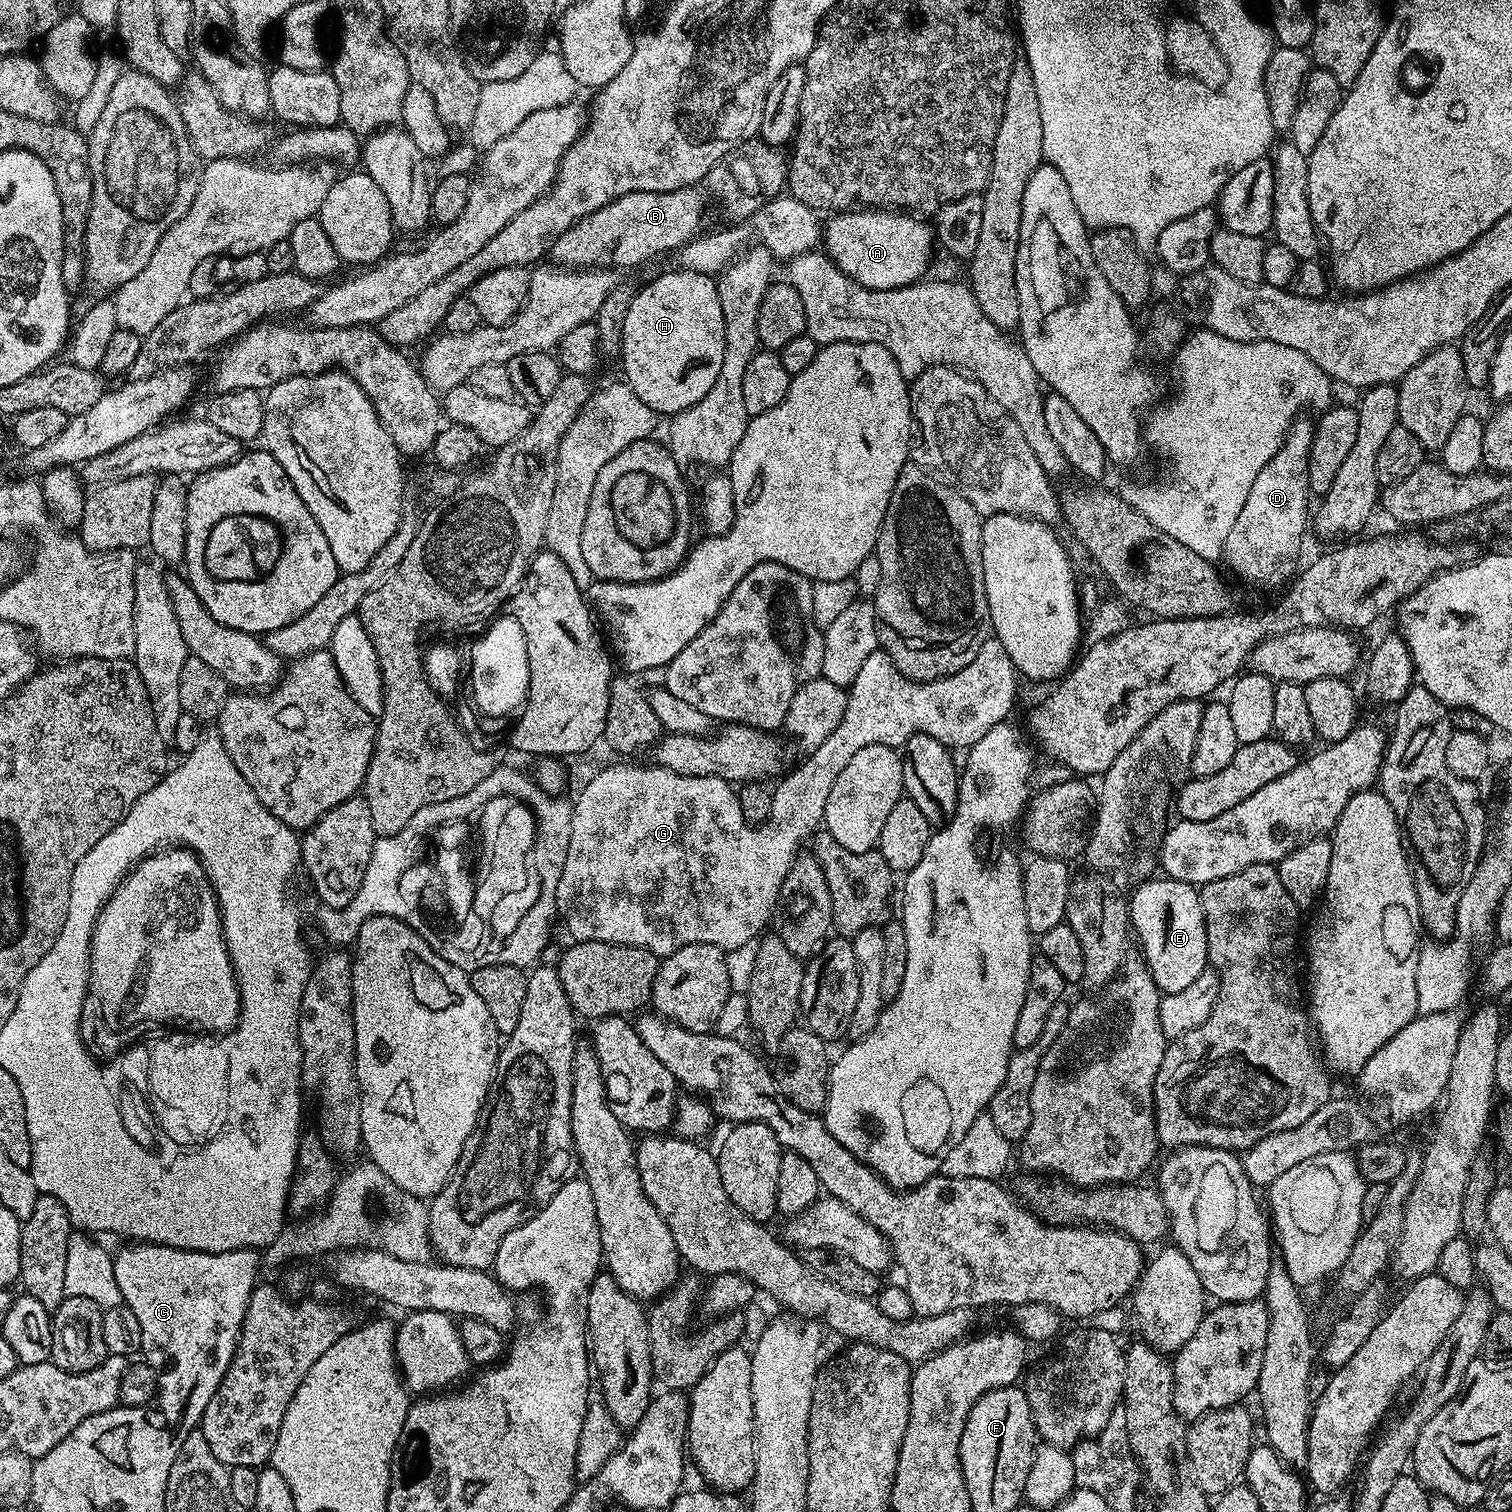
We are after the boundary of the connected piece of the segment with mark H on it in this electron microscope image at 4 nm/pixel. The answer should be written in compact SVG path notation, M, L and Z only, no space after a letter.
M677 267L676 272L664 272L661 276L656 276L644 289L637 291L630 302L630 310L626 310L626 326L622 326L622 346L620 347L619 359L624 360L624 376L628 387L646 402L658 414L675 414L694 406L706 395L706 390L714 386L714 378L718 378L718 370L722 370L722 350L724 349L724 339L726 330L724 329L724 319L722 318L722 302L718 302L718 290L716 289L716 280L713 277L702 274L701 272L692 272L689 268Z

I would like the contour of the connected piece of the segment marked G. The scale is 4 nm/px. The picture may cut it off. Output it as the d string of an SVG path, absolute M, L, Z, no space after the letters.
M989 638L985 642L982 650L978 650L974 662L970 662L970 666L966 666L949 676L944 676L941 680L927 682L906 678L900 673L898 666L894 666L894 662L884 651L877 650L874 654L870 654L870 658L866 658L866 662L862 662L861 668L858 669L858 678L854 678L854 682L847 689L848 705L846 706L846 714L842 714L842 722L838 722L838 730L834 730L834 734L830 734L830 738L826 742L822 742L822 746L818 746L807 755L809 756L808 761L797 772L790 773L791 771L789 771L779 781L781 784L772 792L772 809L768 819L759 826L753 826L745 820L737 789L729 781L717 776L683 776L682 774L674 774L668 768L659 766L639 768L636 764L616 764L613 768L604 768L601 772L594 773L589 778L588 785L581 790L580 797L575 797L572 805L573 825L570 833L570 846L566 853L566 864L562 868L562 878L559 879L557 890L559 919L561 921L564 919L564 924L568 927L573 941L593 940L594 942L610 942L611 944L629 944L635 948L650 950L661 958L674 954L674 950L678 950L684 944L713 944L722 950L731 950L757 939L765 931L765 929L763 930L764 923L771 918L772 911L775 908L777 911L780 887L790 870L790 866L796 861L797 855L801 851L800 843L804 839L805 843L823 825L826 798L830 796L830 790L834 786L838 774L842 774L842 770L846 770L850 758L854 758L854 754L858 754L858 750L866 750L866 746L874 746L875 744L889 744L892 748L899 749L910 737L919 732L938 738L938 742L942 742L950 750L970 749L974 746L974 742L978 742L978 738L986 738L986 733L989 730L994 730L994 726L1005 723L1011 717L1008 715L1011 714L1012 707L1016 704L1016 680L1018 681L1018 673L1014 662L1010 662L1010 654L1006 654L1006 646L1002 646L1002 642L995 638Z

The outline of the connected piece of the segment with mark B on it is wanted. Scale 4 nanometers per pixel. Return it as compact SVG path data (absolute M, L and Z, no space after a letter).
M696 186L669 192L622 194L622 198L602 206L602 210L586 214L586 218L559 236L552 243L551 259L566 268L636 268L663 252L683 248L701 235L704 200L705 193Z

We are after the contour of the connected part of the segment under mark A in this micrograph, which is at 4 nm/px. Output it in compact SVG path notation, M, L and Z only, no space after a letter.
M860 208L835 213L829 220L822 228L823 247L832 261L862 286L878 290L907 288L925 275L932 260L932 244L934 248L934 228L924 221L927 219L904 210Z

